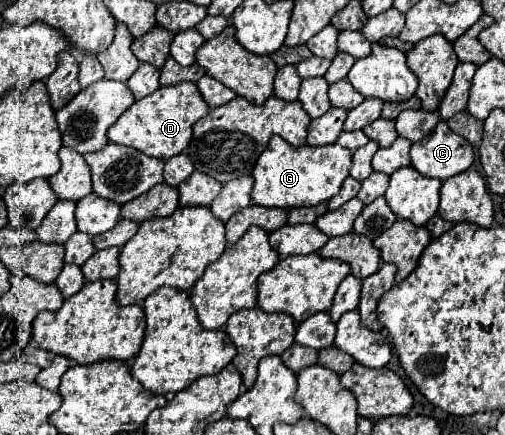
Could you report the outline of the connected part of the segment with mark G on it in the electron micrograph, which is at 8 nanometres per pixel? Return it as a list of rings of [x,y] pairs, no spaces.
[[[273,136],[269,146],[259,156],[253,168],[253,192],[251,202],[265,208],[299,208],[317,206],[327,202],[341,190],[343,180],[351,170],[351,150],[339,144],[329,146],[291,146],[281,136]]]

